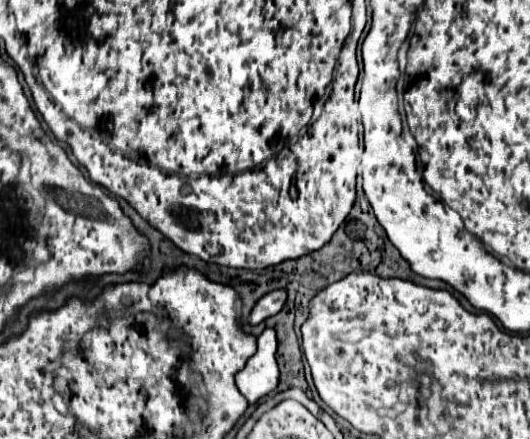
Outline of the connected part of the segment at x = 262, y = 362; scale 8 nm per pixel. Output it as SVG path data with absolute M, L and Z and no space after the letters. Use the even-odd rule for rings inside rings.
M265 329L257 339L257 351L247 361L245 369L235 375L235 385L253 405L267 393L277 389L279 383L279 367L275 359L277 337L273 329Z

